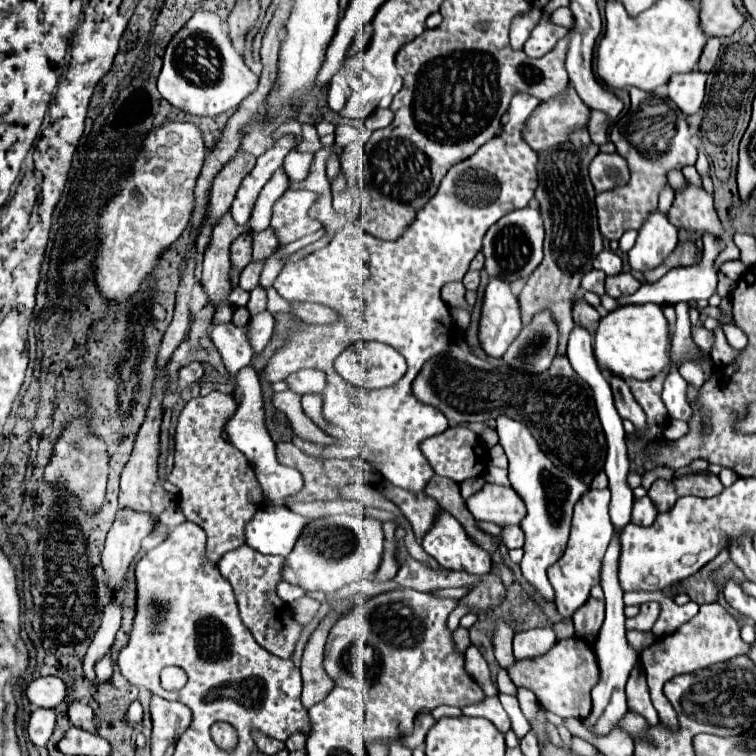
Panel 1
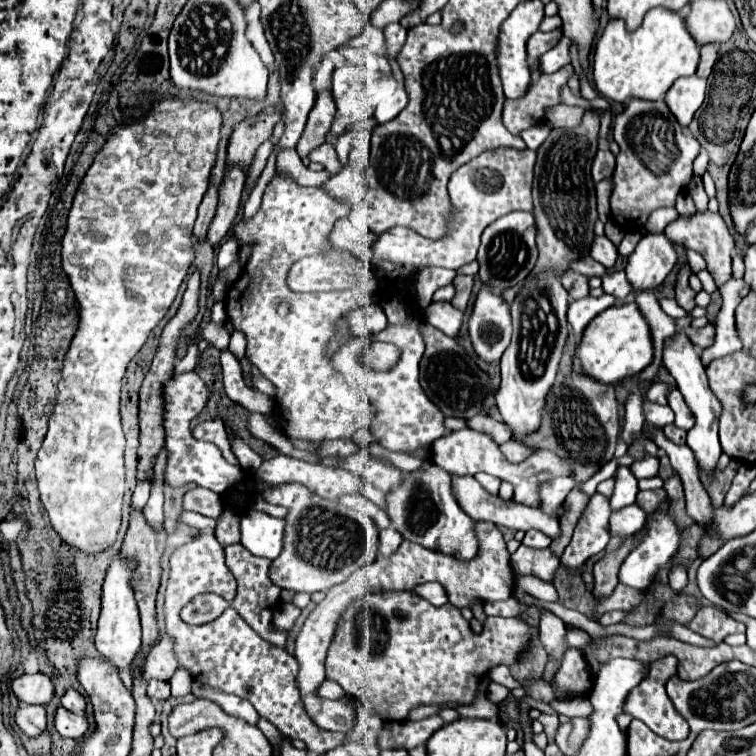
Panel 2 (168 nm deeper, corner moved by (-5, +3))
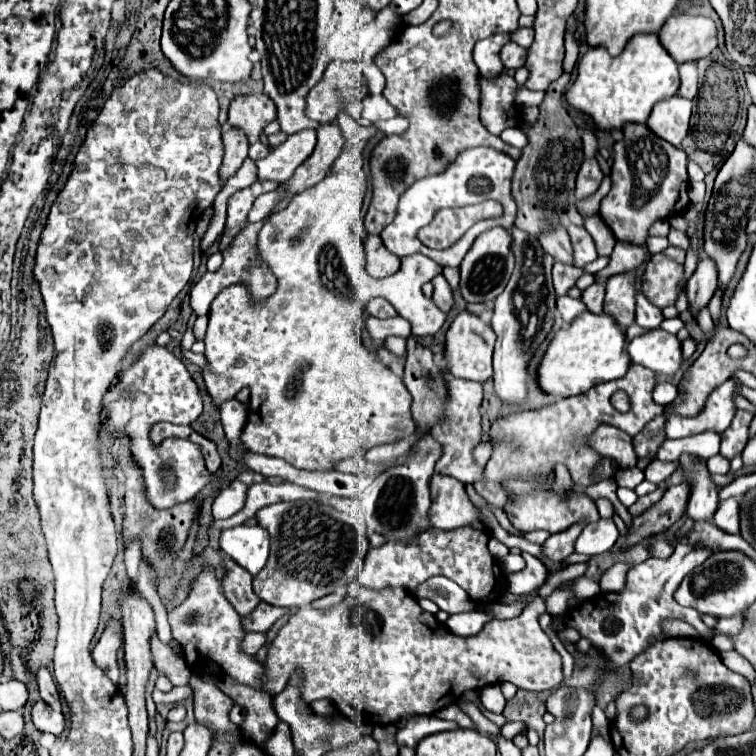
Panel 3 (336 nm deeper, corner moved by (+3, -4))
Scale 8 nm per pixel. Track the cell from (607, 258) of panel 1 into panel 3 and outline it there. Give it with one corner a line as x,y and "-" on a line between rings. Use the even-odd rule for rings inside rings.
571,224
569,226
569,238
571,238
571,246
573,246
573,264
575,266
583,268
585,264
589,264
597,258
595,244
583,226

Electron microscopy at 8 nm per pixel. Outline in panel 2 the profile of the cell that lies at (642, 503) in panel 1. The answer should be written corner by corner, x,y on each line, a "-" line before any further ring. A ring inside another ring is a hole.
635,503
619,513
613,513
609,519
609,529
611,533
627,533
627,535
635,535
637,531
643,529
643,525
647,523
647,513

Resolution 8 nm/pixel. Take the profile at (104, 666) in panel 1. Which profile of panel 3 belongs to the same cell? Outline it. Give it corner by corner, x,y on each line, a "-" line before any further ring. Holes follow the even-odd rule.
115,618
109,620
101,640
97,642
93,650
93,662
99,664
99,668
109,676
109,680
117,686
119,684
119,664
117,664
117,648
121,644
119,638
119,622

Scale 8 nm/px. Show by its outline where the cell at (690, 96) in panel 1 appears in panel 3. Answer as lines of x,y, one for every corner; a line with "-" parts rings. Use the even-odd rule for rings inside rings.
671,96
663,102
657,102
651,110
651,116
647,120
647,128
667,140
673,146
681,146
683,138
689,132
689,118
691,118
691,100
683,100
679,96

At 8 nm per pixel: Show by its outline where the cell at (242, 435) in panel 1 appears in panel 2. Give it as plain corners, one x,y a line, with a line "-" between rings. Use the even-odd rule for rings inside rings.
301,483
275,485
263,491
265,501
289,507
283,553
271,563
271,581
281,589
315,593
343,583
353,571
363,569
377,557
379,529
371,517
337,501
327,501

